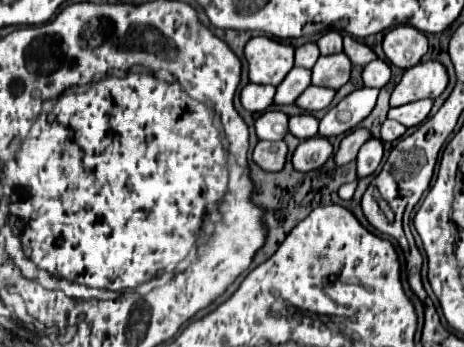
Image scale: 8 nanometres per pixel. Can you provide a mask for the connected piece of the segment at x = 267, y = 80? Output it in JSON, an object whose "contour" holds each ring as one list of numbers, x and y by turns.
{"contour":[[268,36,250,38,244,56,248,62,248,80,254,84,278,86,294,66,294,48]]}

